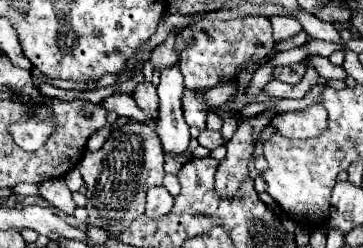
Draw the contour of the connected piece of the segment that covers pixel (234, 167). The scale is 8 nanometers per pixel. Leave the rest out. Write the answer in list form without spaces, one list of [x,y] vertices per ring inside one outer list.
[[[264,110],[262,114],[258,114],[250,120],[242,120],[242,124],[238,124],[238,130],[234,132],[232,140],[226,142],[228,154],[220,162],[218,172],[216,172],[216,190],[220,196],[228,198],[228,196],[236,194],[242,178],[248,176],[246,166],[252,160],[254,142],[258,140],[260,130],[266,124],[270,124],[274,114],[276,114],[276,110]]]

